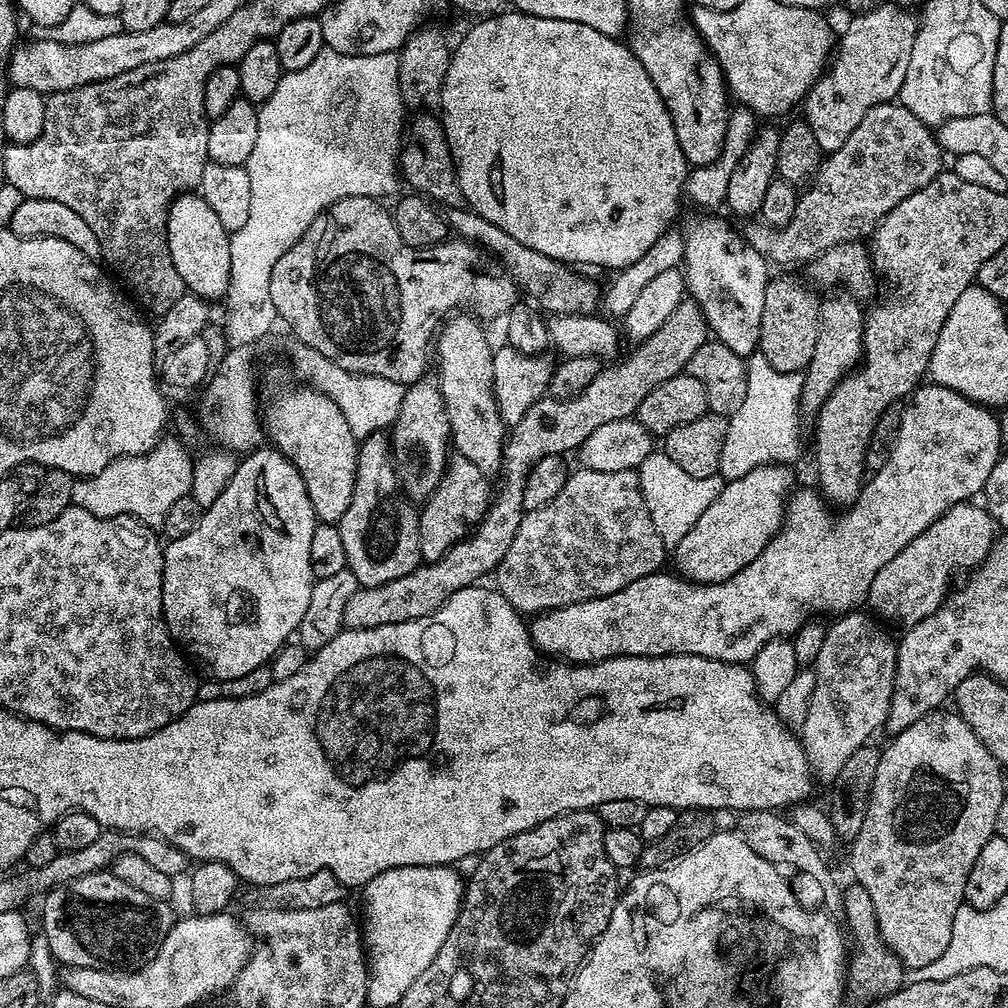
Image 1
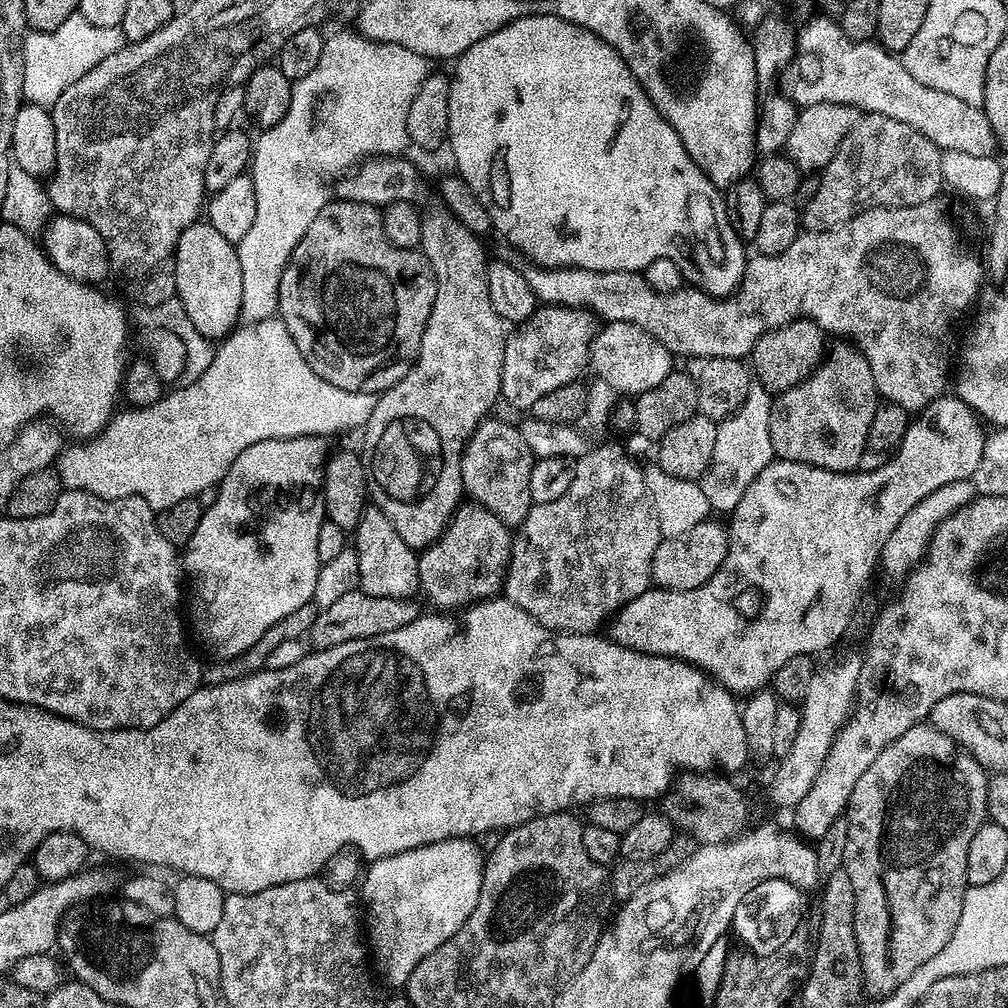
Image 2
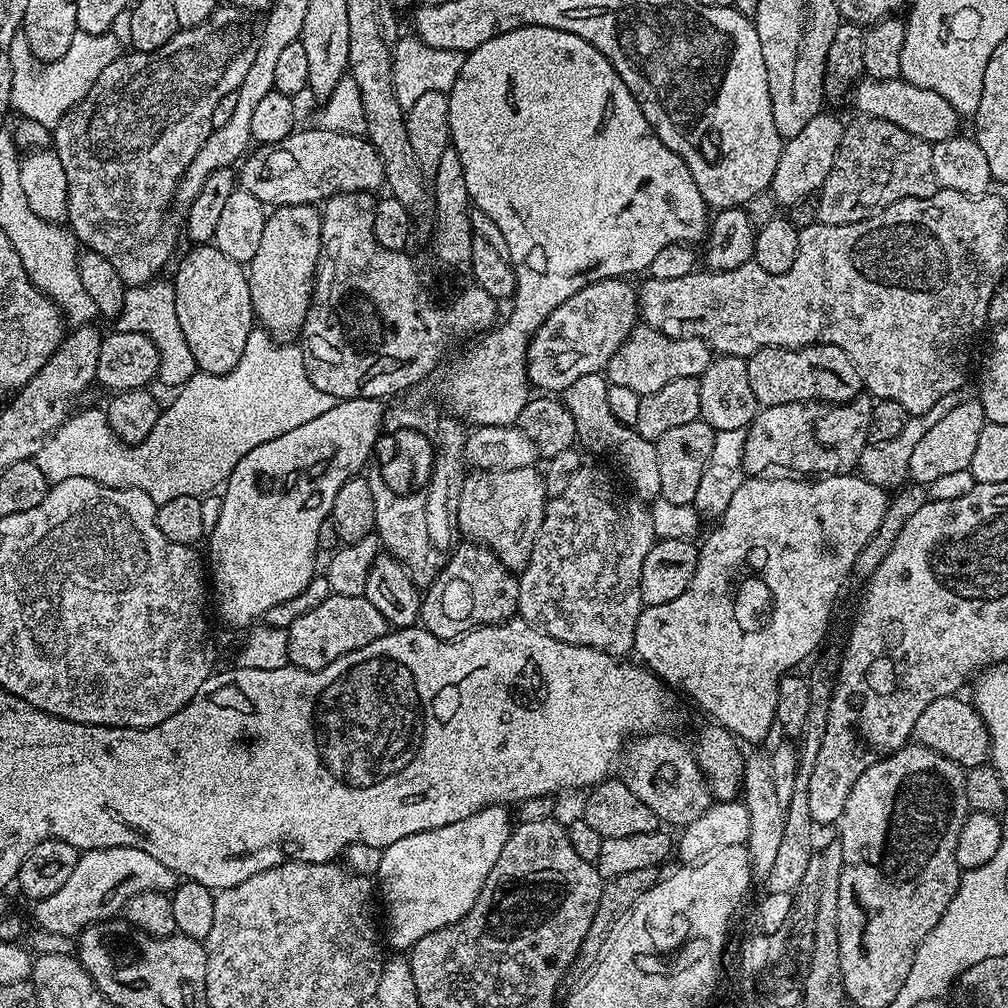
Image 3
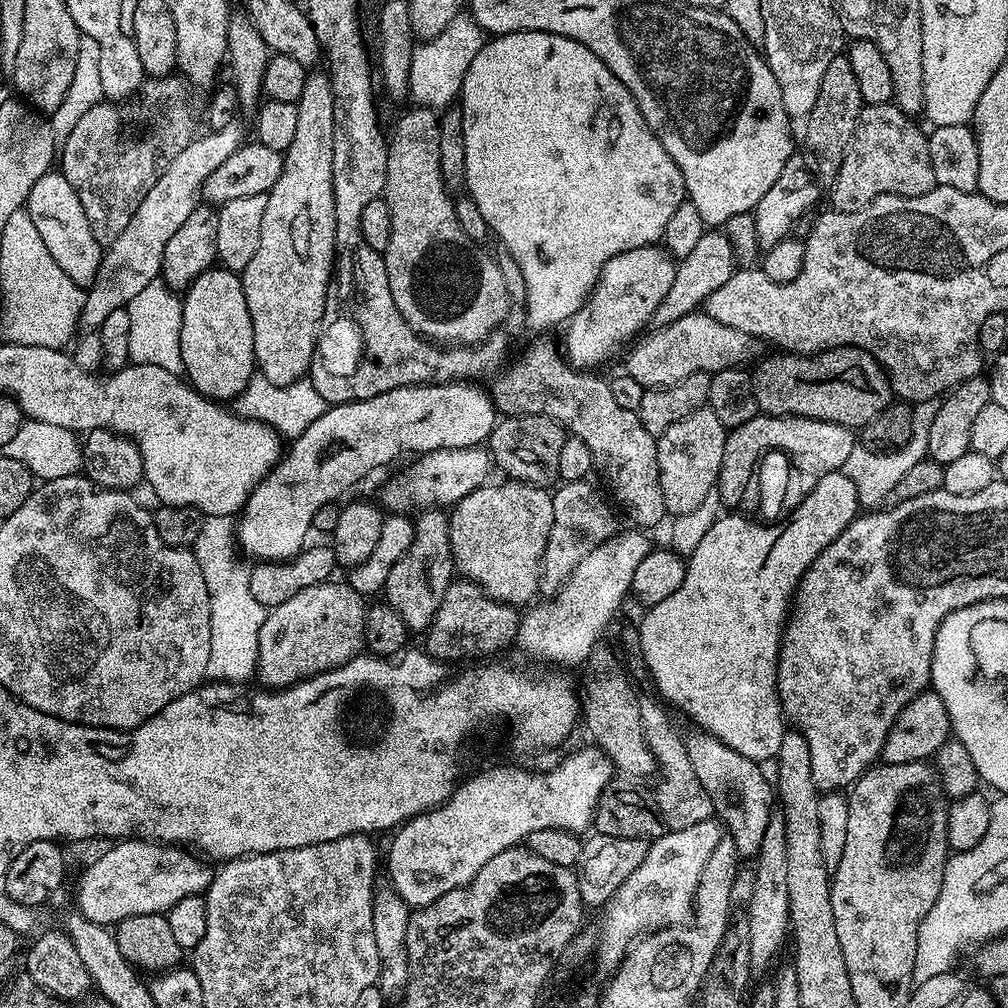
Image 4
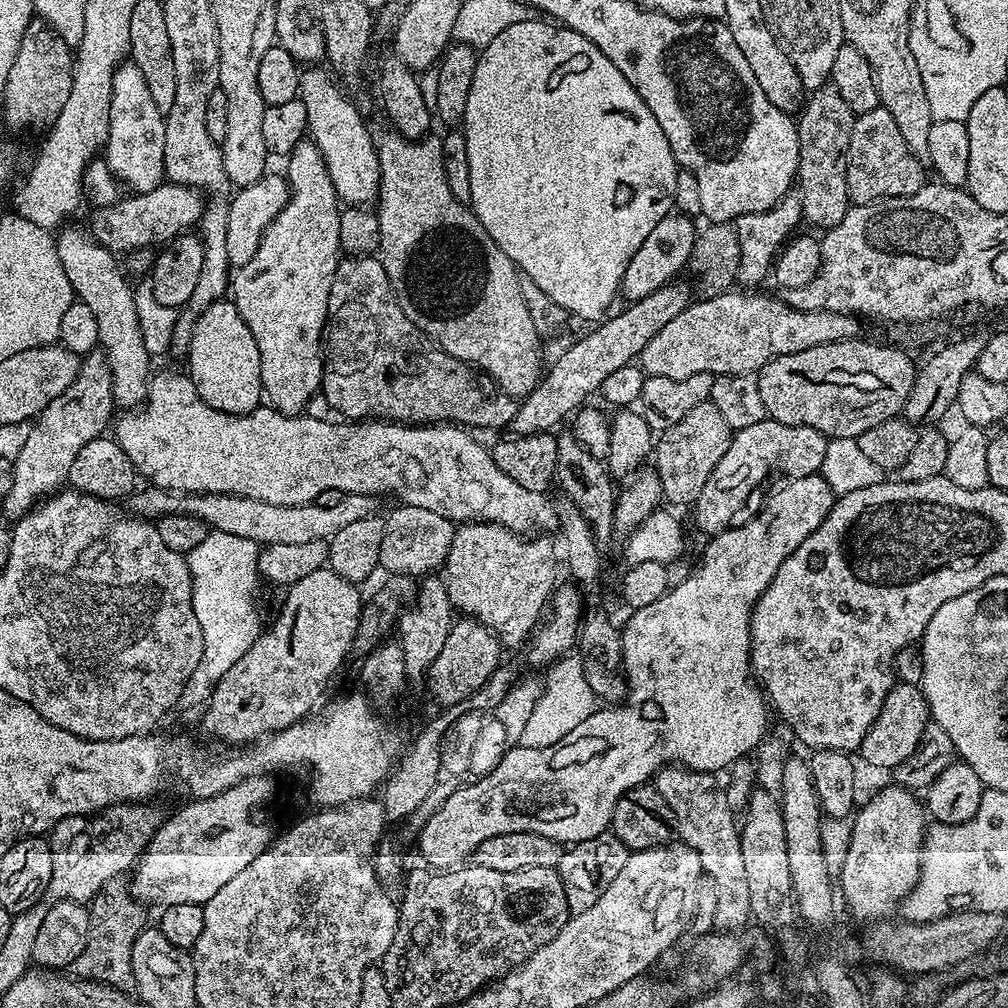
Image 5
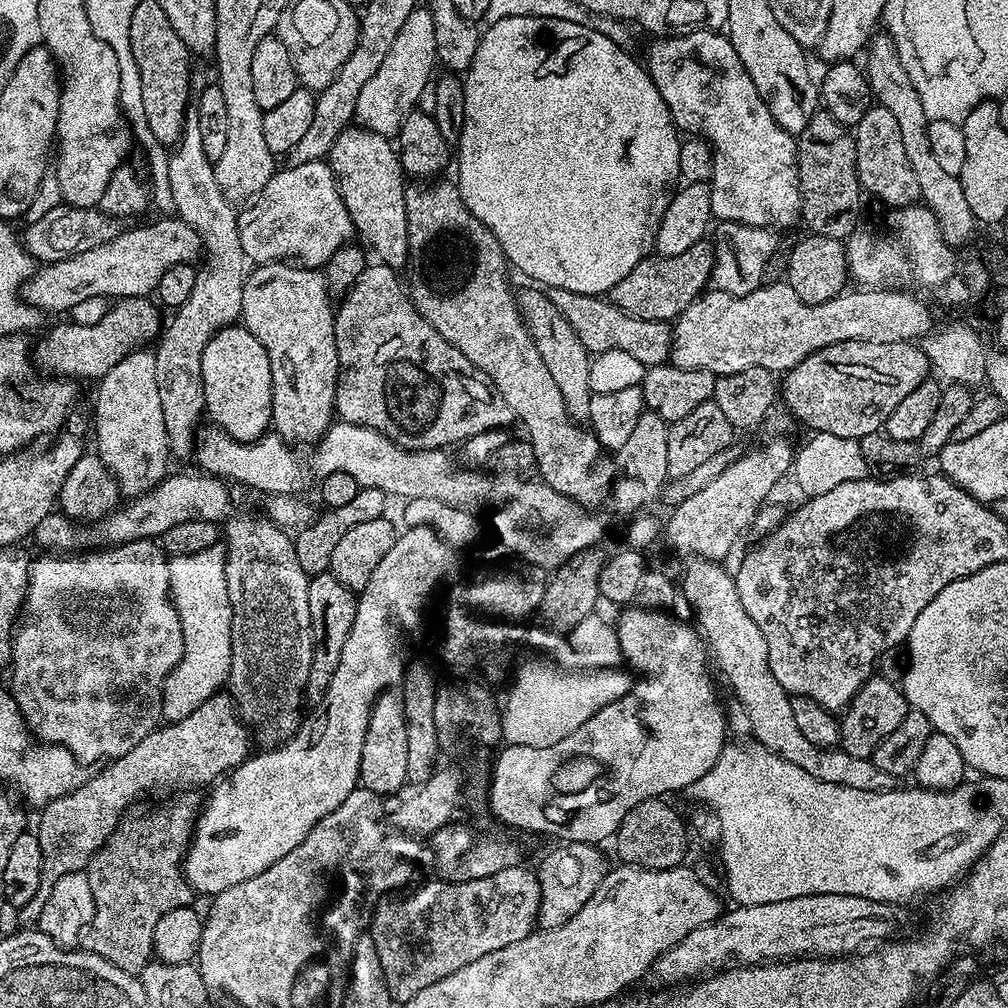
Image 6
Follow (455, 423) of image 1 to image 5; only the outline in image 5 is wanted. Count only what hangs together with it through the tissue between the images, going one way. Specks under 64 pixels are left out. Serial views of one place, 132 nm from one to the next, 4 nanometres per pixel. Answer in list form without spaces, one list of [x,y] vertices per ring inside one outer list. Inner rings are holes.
[[[464,522],[457,527],[454,538],[452,539],[452,545],[448,551],[448,557],[445,558],[442,565],[442,579],[446,590],[450,594],[450,602],[453,609],[457,613],[463,614],[465,617],[476,620],[482,626],[489,628],[493,634],[496,635],[496,639],[500,641],[501,645],[505,649],[512,648],[515,644],[523,645],[525,641],[533,635],[534,629],[541,623],[542,615],[540,611],[549,607],[550,601],[553,596],[553,591],[557,587],[558,581],[556,581],[556,556],[558,560],[558,548],[552,545],[552,540],[548,534],[536,534],[529,538],[527,535],[519,532],[512,532],[509,528],[504,528],[500,524],[482,524],[479,522]]]

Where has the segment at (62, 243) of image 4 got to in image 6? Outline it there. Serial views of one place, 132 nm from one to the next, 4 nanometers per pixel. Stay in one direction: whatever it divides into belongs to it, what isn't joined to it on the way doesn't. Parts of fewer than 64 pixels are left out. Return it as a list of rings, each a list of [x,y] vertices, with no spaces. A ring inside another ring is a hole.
[[[155,351],[131,352],[122,362],[101,376],[96,388],[95,455],[114,474],[120,495],[131,498],[146,494],[169,475],[168,435],[162,418],[162,401],[158,395],[158,378],[154,378]]]

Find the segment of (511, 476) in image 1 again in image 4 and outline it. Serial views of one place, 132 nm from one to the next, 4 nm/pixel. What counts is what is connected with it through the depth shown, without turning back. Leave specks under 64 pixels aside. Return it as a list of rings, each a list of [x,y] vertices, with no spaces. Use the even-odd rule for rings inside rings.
[[[329,578],[321,581],[320,584],[306,586],[304,590],[298,590],[298,594],[294,594],[294,598],[286,598],[286,602],[282,602],[276,608],[271,609],[265,615],[262,622],[262,630],[258,634],[258,662],[256,663],[256,676],[259,683],[269,690],[277,688],[288,688],[291,684],[296,684],[300,680],[307,680],[310,676],[317,676],[320,672],[329,672],[338,666],[342,666],[346,662],[350,662],[355,656],[361,655],[362,649],[365,647],[364,642],[364,614],[366,611],[365,597],[359,592],[355,592],[349,584],[336,581],[336,578]]]

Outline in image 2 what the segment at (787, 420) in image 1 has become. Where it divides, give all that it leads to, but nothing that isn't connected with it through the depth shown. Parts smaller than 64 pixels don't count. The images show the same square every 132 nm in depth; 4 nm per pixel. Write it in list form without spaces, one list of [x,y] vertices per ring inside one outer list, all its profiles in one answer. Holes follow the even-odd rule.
[[[754,382],[747,391],[742,406],[724,421],[717,425],[718,435],[714,442],[714,453],[710,466],[702,477],[709,507],[713,511],[731,513],[741,501],[746,487],[771,464],[775,452],[770,442],[769,414],[772,412],[772,396],[758,382]],[[710,486],[718,486],[711,488]]]

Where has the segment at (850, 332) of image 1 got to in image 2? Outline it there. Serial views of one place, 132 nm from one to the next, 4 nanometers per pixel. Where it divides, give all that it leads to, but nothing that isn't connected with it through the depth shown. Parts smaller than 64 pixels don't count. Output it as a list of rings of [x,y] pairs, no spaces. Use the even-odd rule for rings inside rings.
[[[848,342],[836,343],[811,376],[773,399],[770,442],[779,459],[812,464],[831,472],[856,472],[861,467],[860,459],[866,456],[870,421],[882,397],[874,386],[870,362],[866,362],[860,349]]]

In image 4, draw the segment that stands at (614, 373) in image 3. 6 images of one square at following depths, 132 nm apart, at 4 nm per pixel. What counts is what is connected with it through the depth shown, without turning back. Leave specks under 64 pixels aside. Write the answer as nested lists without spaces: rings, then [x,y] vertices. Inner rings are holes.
[[[703,310],[686,314],[678,318],[678,322],[665,324],[652,331],[656,332],[650,333],[649,336],[641,335],[631,345],[633,348],[629,350],[623,368],[627,376],[634,378],[634,382],[641,384],[645,390],[673,384],[686,378],[686,374],[711,374],[723,368],[743,365],[743,360],[751,354],[754,344],[753,337],[747,336],[742,330],[736,330],[734,326],[726,326],[710,318]]]

